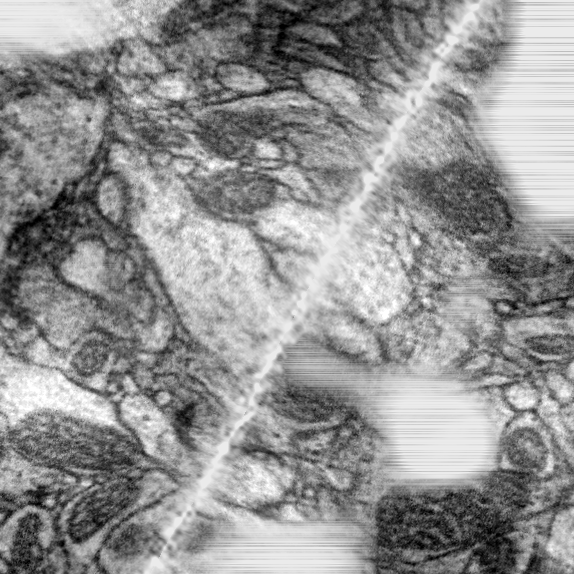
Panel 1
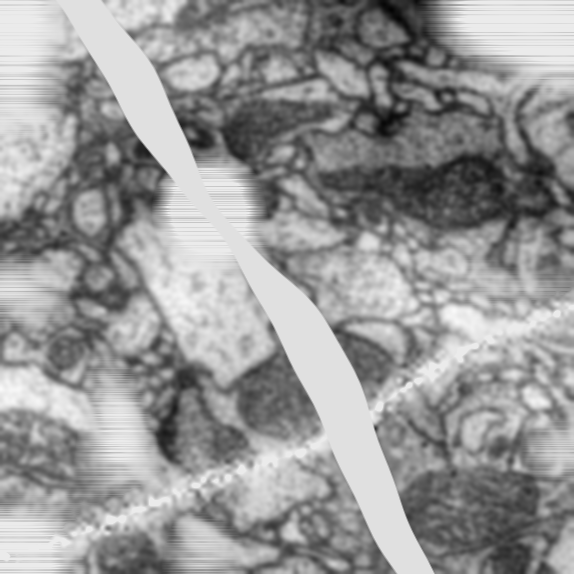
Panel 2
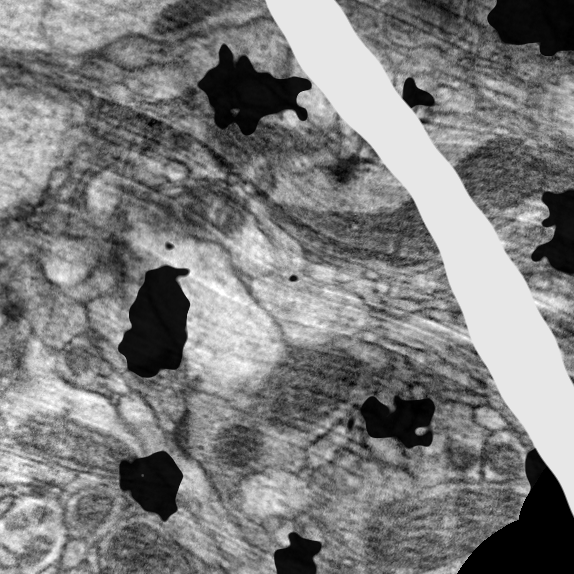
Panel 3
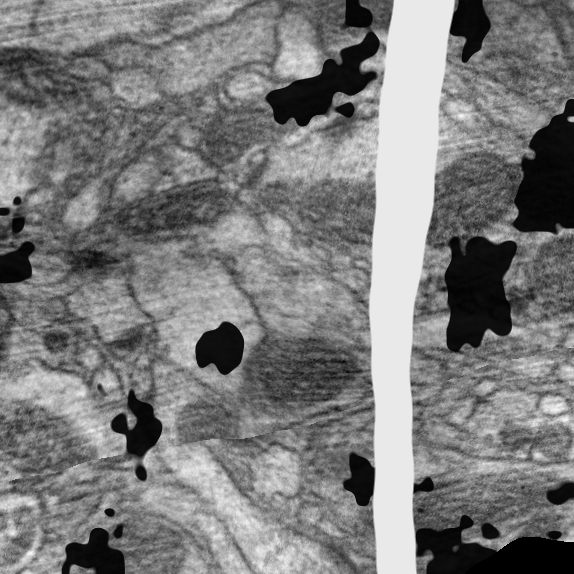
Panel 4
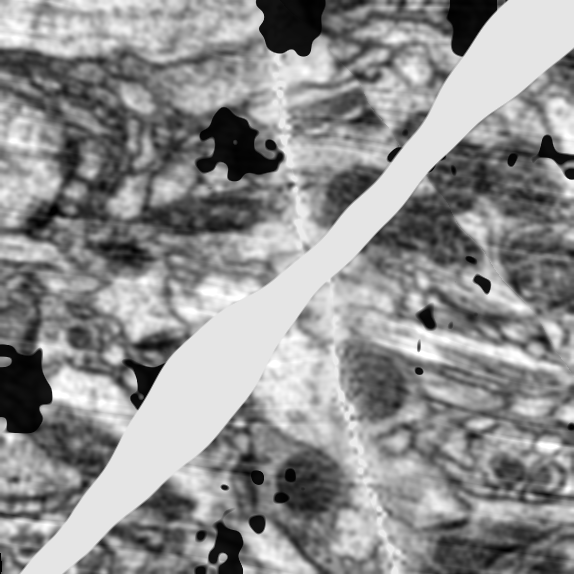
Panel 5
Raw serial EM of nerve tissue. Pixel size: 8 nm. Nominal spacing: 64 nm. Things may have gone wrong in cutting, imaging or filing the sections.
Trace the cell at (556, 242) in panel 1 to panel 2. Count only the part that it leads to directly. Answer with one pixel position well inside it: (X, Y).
(572, 238)

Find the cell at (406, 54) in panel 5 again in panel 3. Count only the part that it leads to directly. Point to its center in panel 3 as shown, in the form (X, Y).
(454, 102)

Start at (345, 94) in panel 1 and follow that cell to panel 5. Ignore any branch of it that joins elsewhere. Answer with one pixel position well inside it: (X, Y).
(315, 63)

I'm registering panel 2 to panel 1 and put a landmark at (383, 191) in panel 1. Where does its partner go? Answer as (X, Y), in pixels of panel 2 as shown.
(383, 206)

